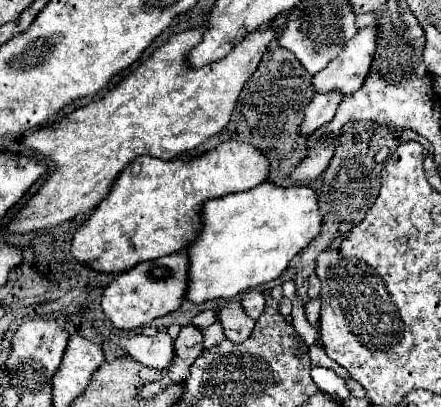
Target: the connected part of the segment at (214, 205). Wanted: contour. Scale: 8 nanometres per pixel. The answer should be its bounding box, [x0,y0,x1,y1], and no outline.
[185,182,321,304]

